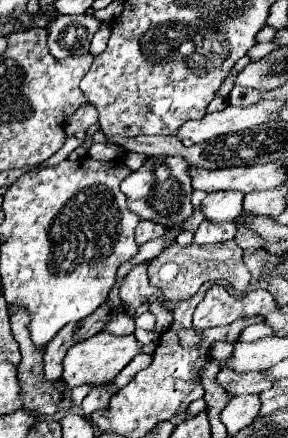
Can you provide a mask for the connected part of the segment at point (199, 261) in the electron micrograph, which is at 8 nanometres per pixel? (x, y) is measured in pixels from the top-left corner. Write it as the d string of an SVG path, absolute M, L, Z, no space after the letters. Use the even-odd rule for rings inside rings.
M233 239L227 243L211 245L211 247L195 247L195 245L183 247L179 243L173 243L161 255L157 255L155 259L149 261L147 275L149 275L149 283L153 287L157 287L161 291L161 295L165 295L165 299L175 301L175 303L191 299L205 281L215 281L215 279L229 281L231 287L239 295L243 295L249 285L249 279L251 279L245 263L243 263L243 251L241 251L241 247L237 247L237 243Z

